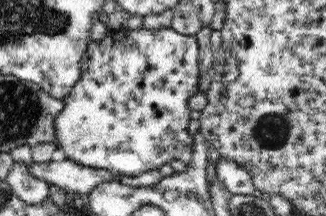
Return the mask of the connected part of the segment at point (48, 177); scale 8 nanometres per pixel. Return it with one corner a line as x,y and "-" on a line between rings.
60,160
27,164
31,177
57,185
67,191
83,197
89,196
99,184
112,181
121,183
124,176
116,176
109,170
89,168
71,160

